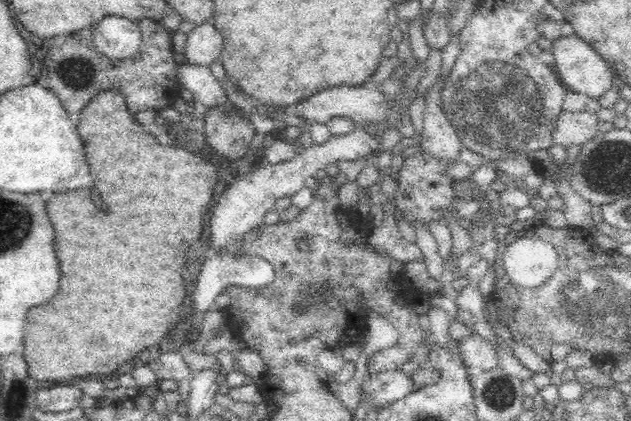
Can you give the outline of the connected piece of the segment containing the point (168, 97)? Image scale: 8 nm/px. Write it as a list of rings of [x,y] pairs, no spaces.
[[[143,18],[138,25],[141,30],[141,41],[136,54],[128,58],[108,58],[102,51],[98,51],[92,34],[96,24],[72,31],[62,46],[52,46],[44,56],[42,76],[46,78],[48,88],[62,101],[74,124],[80,122],[82,108],[86,108],[96,94],[106,90],[119,90],[126,99],[128,110],[134,115],[150,108],[159,111],[170,107],[173,101],[183,94],[177,81],[178,64],[172,56],[173,31],[158,19]]]

